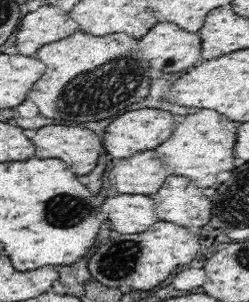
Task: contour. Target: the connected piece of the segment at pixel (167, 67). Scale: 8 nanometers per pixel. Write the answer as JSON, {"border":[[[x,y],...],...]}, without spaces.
{"border":[[[157,23],[141,41],[139,41],[139,47],[145,55],[145,59],[149,61],[151,67],[160,69],[162,72],[177,73],[177,71],[187,71],[191,69],[199,55],[201,55],[201,39],[197,33],[189,33],[189,31],[183,31],[181,27],[173,25],[173,23]]]}

